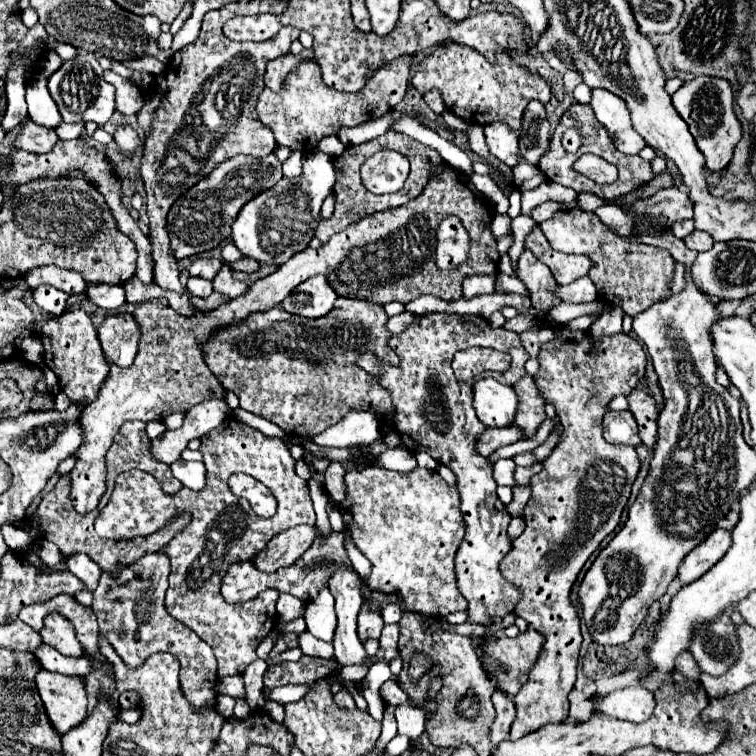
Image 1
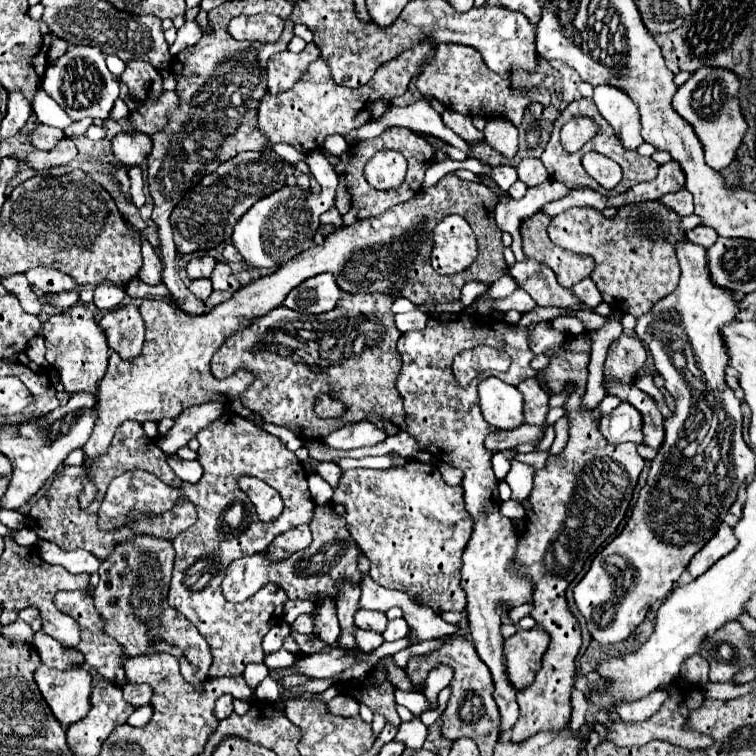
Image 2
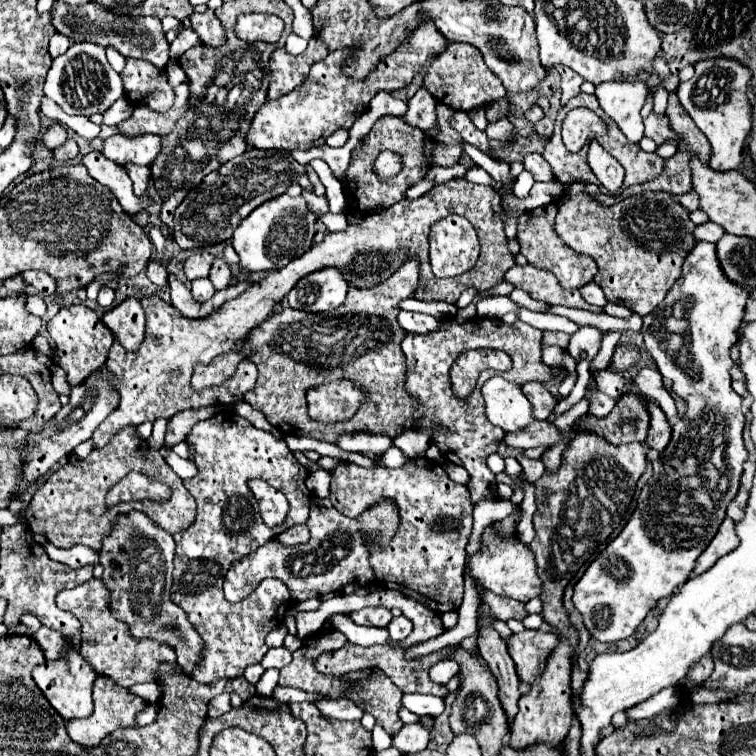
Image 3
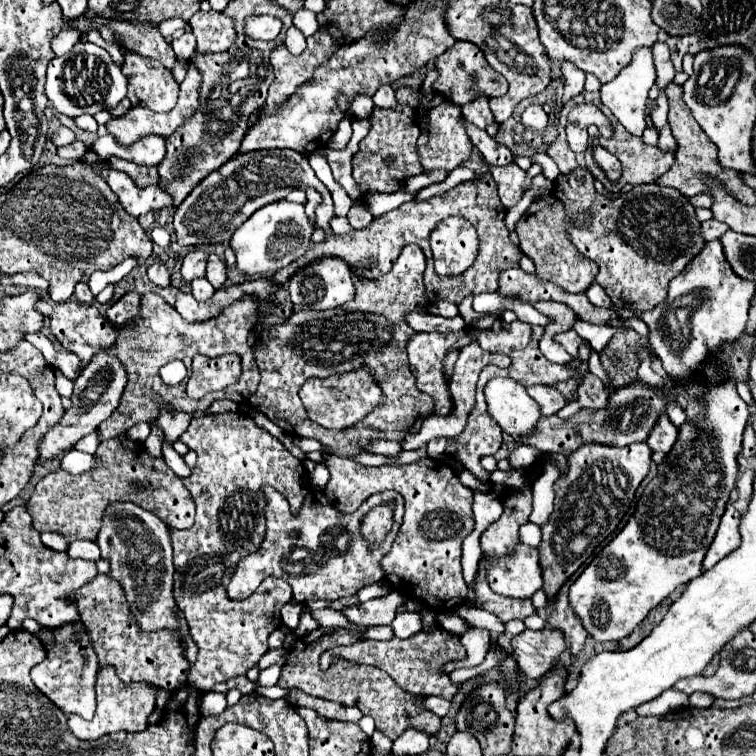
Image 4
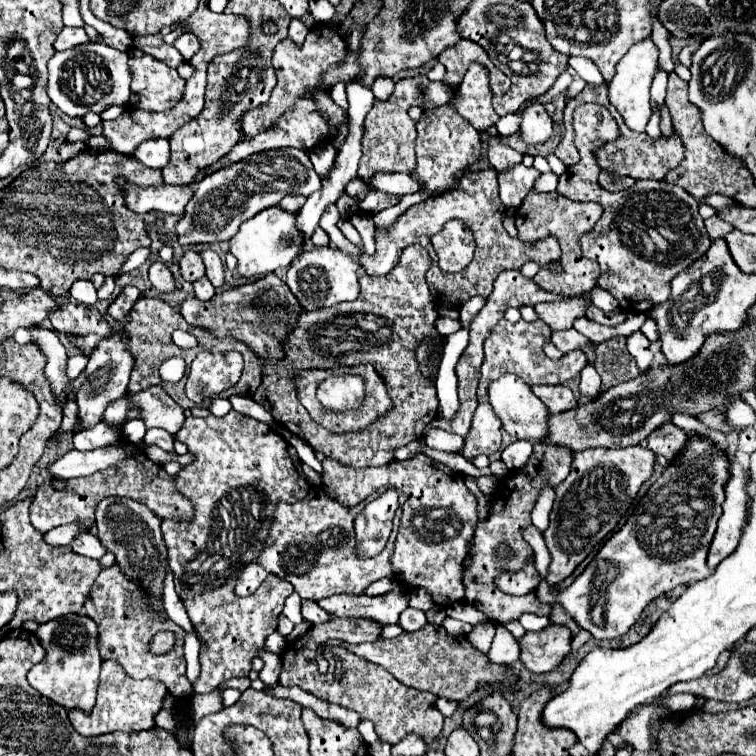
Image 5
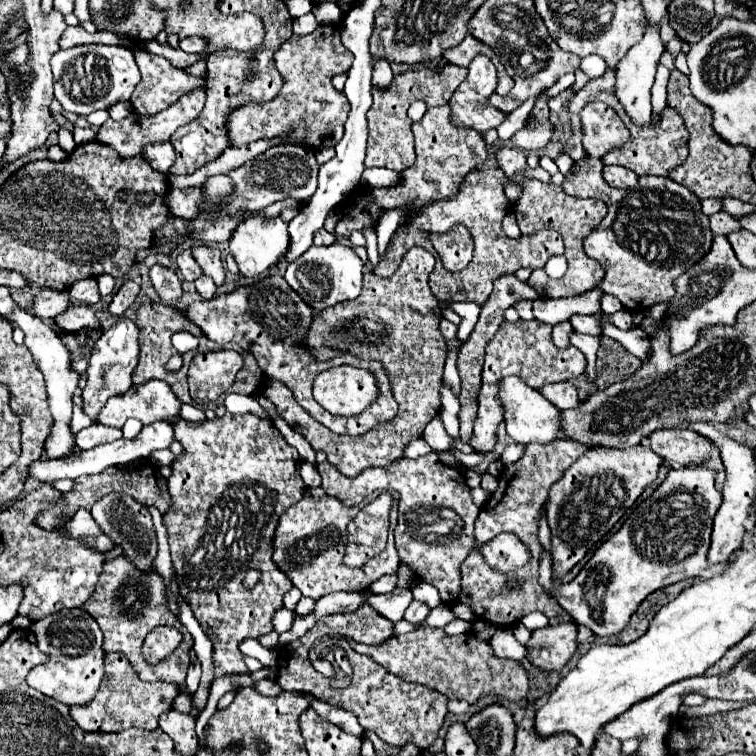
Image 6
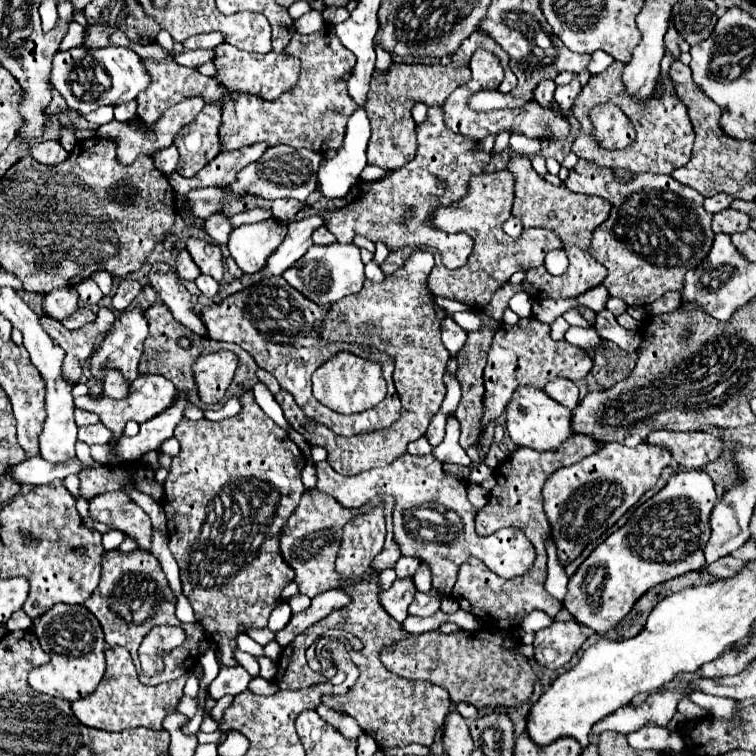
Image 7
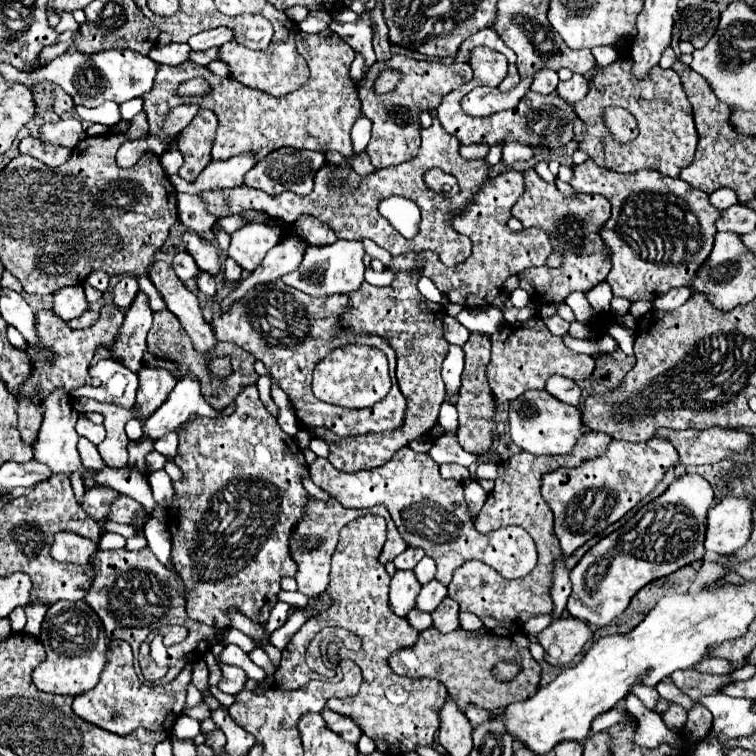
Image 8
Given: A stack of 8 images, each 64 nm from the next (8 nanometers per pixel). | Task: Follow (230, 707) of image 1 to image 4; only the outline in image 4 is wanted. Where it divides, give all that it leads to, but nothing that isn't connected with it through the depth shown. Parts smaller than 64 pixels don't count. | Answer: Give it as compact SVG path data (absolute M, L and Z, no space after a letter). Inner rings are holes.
M208 692L204 694L202 702L200 702L200 712L204 716L216 716L222 714L226 710L226 694L218 694L218 692Z

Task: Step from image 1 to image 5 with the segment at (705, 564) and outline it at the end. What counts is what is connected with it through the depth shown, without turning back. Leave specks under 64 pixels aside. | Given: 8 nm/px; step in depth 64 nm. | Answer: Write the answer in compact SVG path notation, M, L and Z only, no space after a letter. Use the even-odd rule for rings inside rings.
M730 454L730 482L726 484L726 500L722 504L724 512L718 520L718 530L714 534L714 540L710 544L708 552L708 566L716 568L726 556L730 556L742 536L742 526L746 522L746 510L748 510L748 492L746 492L746 470L734 462L734 456Z

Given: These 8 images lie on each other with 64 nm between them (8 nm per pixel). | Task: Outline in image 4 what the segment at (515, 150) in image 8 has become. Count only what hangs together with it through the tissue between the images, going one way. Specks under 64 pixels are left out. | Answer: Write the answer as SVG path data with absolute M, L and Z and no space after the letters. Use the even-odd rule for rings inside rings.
M528 106L524 110L524 114L522 114L522 124L526 128L532 128L536 132L542 132L546 128L546 124L548 124L548 116L542 110L542 106Z

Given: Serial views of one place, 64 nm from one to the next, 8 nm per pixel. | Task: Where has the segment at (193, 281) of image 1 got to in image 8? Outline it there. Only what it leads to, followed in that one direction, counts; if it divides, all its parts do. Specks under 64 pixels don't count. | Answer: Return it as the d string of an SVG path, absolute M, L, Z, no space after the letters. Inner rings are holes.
M202 272L202 274L198 276L198 288L200 288L200 292L202 292L204 296L208 296L208 298L212 298L212 296L216 294L216 282L214 282L214 278L212 278L210 274L206 274L206 272Z

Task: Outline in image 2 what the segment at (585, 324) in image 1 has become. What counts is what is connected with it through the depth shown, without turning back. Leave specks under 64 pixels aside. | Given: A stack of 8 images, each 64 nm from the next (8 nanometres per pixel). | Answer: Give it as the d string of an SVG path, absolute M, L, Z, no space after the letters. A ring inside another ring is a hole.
M554 318L552 322L550 322L558 332L562 332L562 334L580 334L580 332L584 332L586 330L586 326L584 326L584 322L580 320L580 318Z

